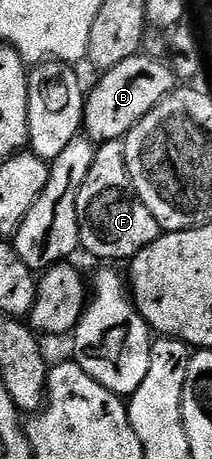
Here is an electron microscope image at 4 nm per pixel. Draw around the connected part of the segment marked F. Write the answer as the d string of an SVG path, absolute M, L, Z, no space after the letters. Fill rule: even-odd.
M107 140L97 145L88 178L84 178L84 186L80 186L80 194L76 198L76 210L81 247L99 256L102 262L129 261L160 235L156 218L148 206L144 206L130 181L122 140Z

